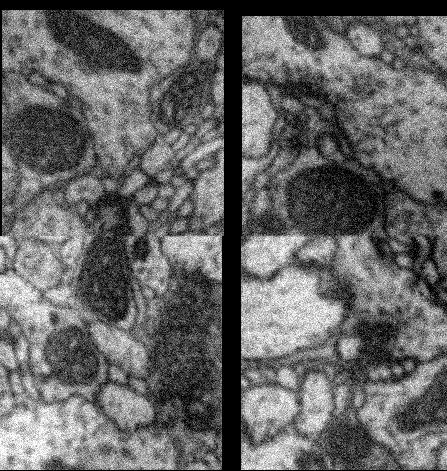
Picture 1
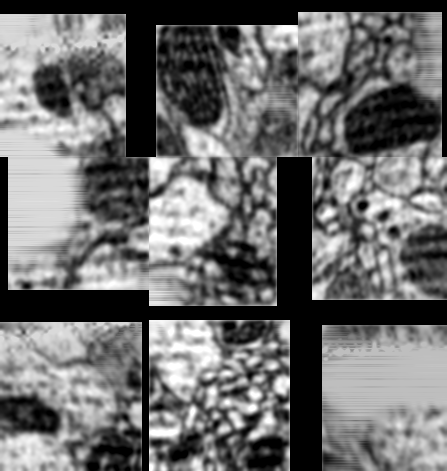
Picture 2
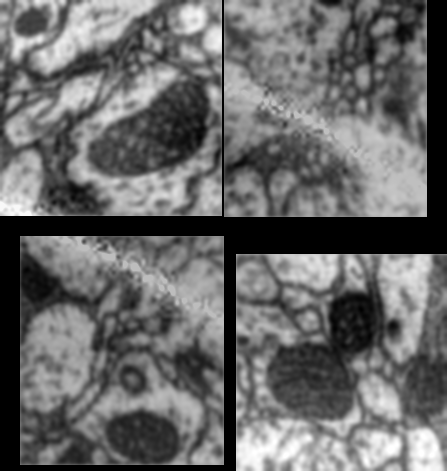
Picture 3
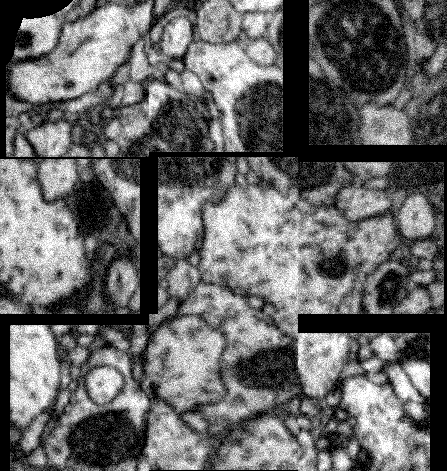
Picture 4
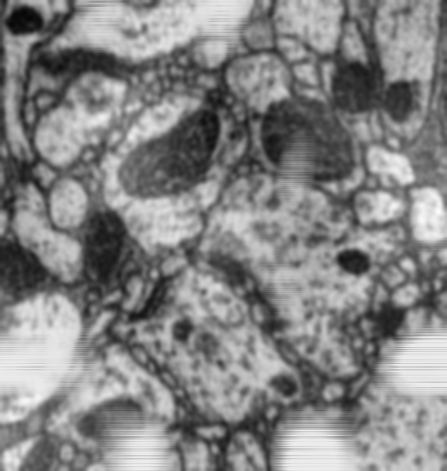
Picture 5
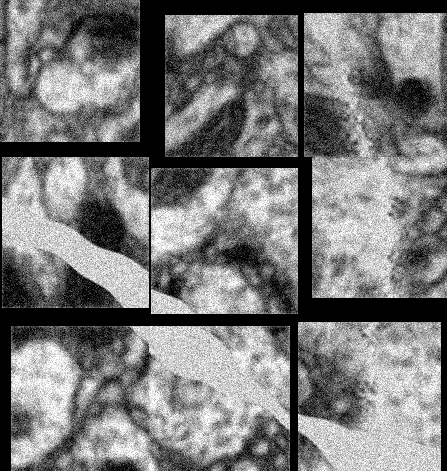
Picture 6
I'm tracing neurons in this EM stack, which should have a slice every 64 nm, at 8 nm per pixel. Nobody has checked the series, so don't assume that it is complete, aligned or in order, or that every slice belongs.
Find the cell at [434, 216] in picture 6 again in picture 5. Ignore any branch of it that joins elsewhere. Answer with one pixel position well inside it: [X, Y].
[393, 277]

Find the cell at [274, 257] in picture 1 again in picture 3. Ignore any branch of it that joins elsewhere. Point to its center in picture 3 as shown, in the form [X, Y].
[41, 9]

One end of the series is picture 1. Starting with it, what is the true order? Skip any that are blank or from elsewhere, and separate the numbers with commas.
1, 2, 4, 3, 5, 6

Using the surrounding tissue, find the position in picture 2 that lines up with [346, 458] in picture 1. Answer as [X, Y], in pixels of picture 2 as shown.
[81, 71]

